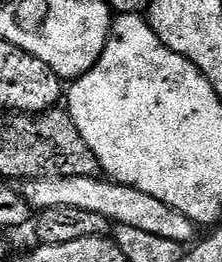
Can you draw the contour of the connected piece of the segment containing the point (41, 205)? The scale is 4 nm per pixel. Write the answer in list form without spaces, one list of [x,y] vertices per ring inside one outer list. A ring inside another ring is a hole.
[[[90,176],[88,178],[46,178],[28,180],[21,185],[20,191],[31,209],[47,212],[49,208],[72,206],[72,210],[92,210],[92,214],[101,214],[113,225],[135,227],[136,230],[147,231],[148,234],[159,235],[160,238],[171,239],[183,246],[195,241],[197,225],[178,211],[172,210],[158,198],[115,181]]]

